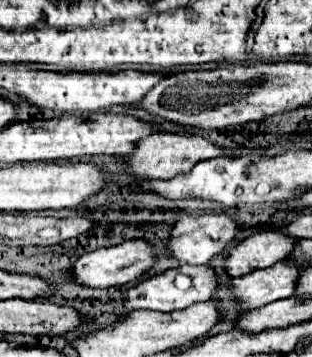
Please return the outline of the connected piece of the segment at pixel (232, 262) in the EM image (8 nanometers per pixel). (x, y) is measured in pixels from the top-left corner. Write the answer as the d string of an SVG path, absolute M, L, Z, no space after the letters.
M276 230L256 232L230 250L224 270L230 276L244 276L252 270L268 268L276 262L282 262L292 252L294 242L296 240L284 238L284 234Z

